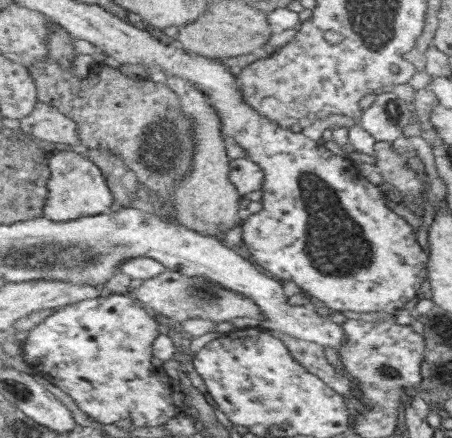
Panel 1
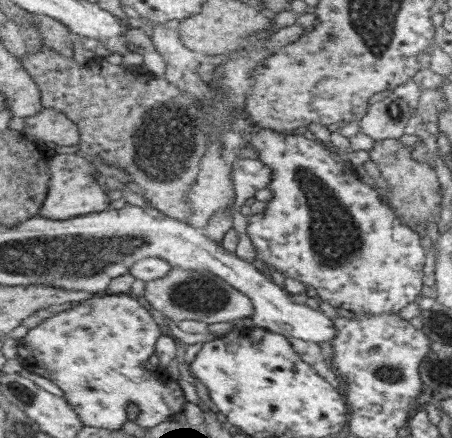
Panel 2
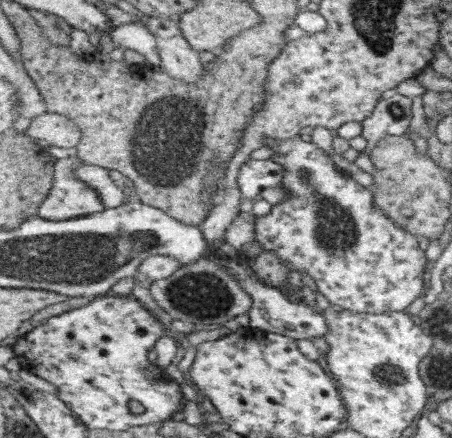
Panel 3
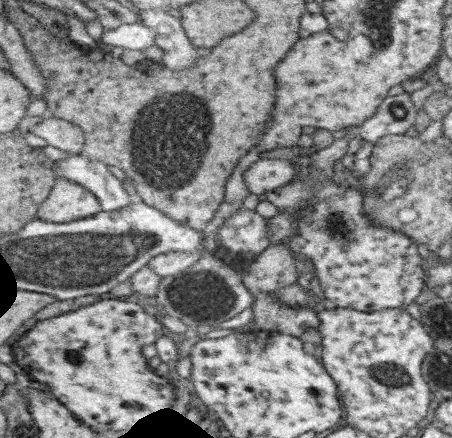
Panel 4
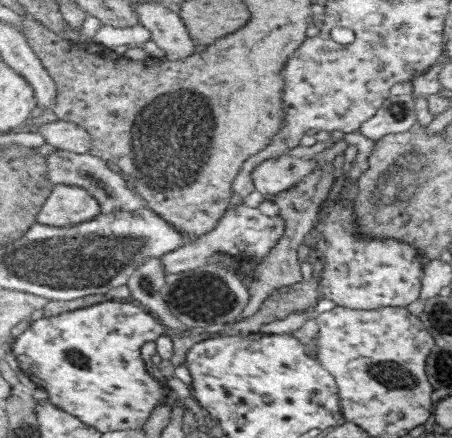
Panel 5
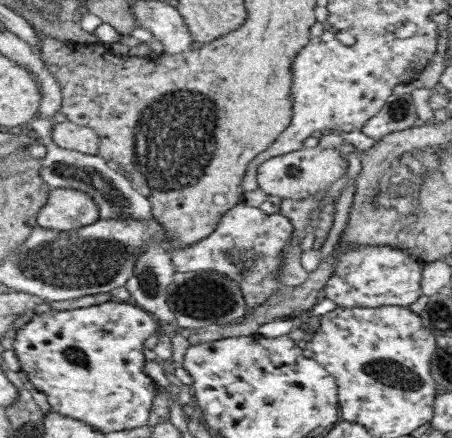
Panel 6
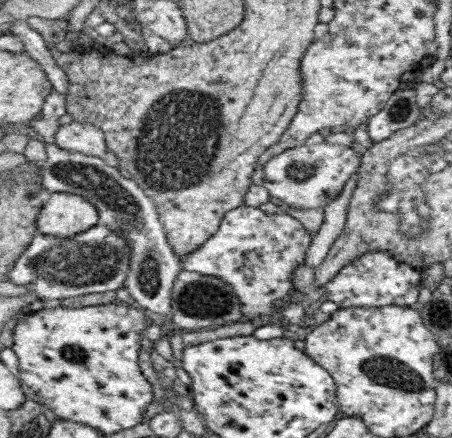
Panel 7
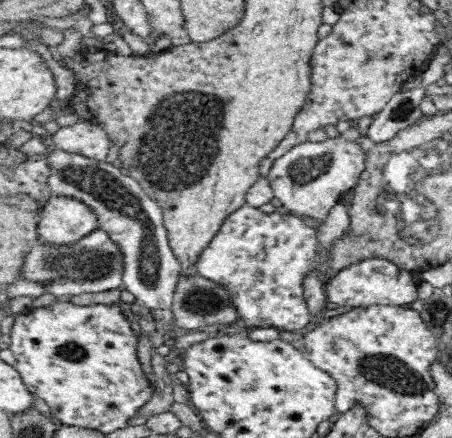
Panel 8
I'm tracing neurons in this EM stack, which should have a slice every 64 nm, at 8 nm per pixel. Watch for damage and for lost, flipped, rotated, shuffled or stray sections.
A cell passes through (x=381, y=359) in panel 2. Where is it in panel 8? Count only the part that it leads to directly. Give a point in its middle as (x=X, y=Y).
(x=382, y=357)

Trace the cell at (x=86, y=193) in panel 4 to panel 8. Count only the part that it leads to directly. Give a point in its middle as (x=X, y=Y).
(x=65, y=221)

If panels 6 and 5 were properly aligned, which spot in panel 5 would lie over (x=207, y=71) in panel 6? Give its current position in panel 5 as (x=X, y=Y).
(x=207, y=71)

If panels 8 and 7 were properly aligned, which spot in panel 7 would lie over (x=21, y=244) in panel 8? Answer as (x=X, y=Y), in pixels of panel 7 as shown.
(x=21, y=244)

